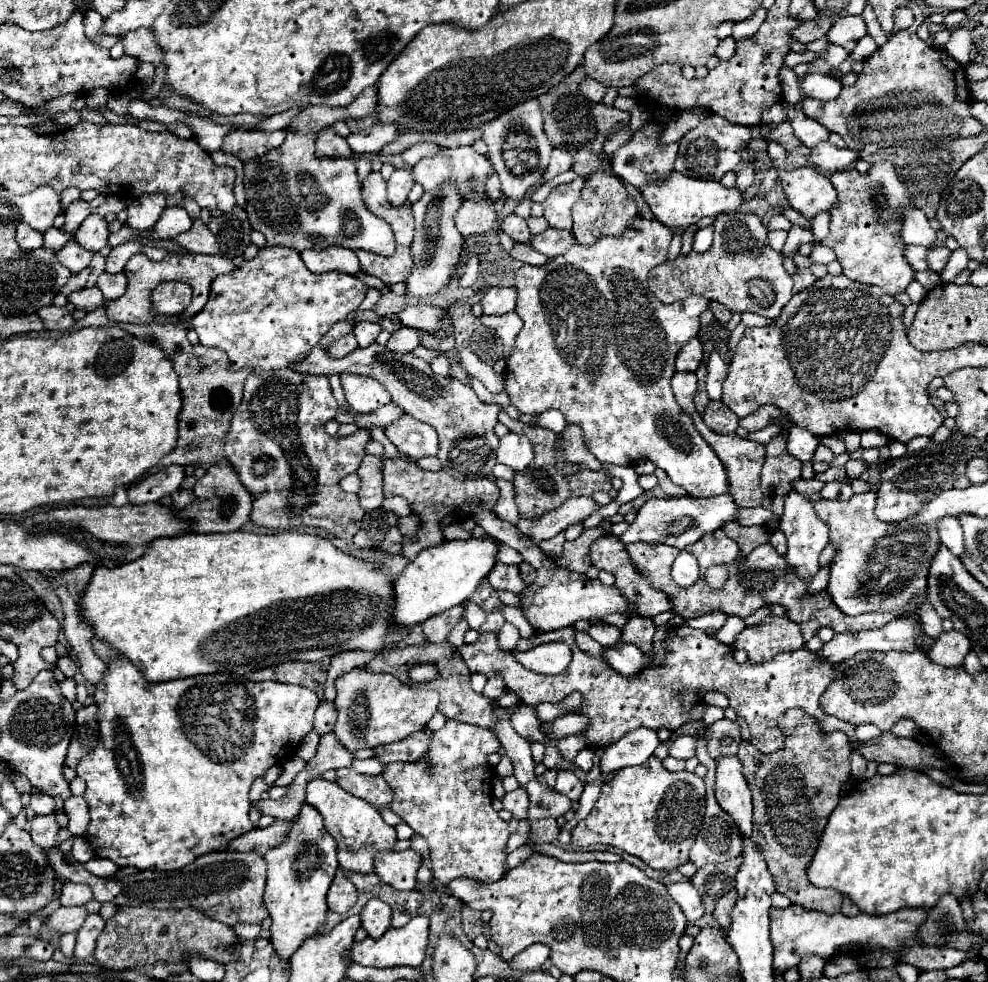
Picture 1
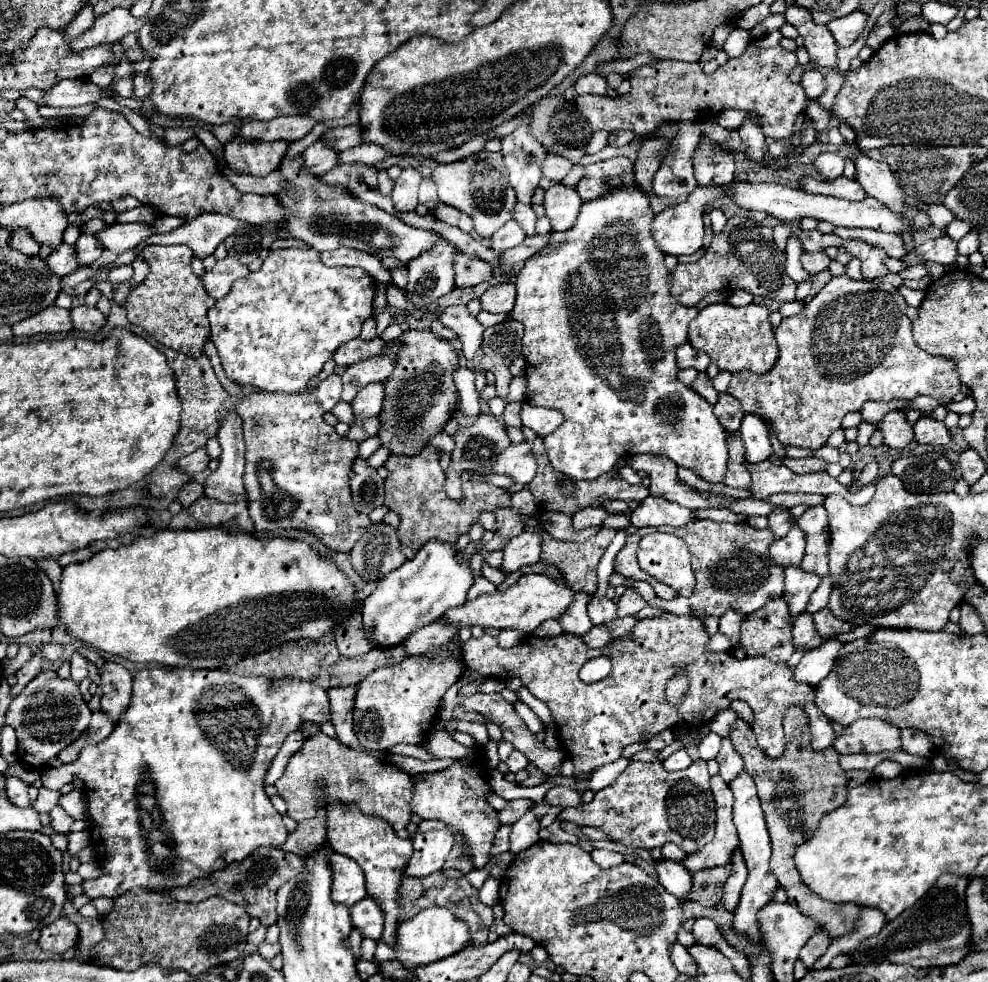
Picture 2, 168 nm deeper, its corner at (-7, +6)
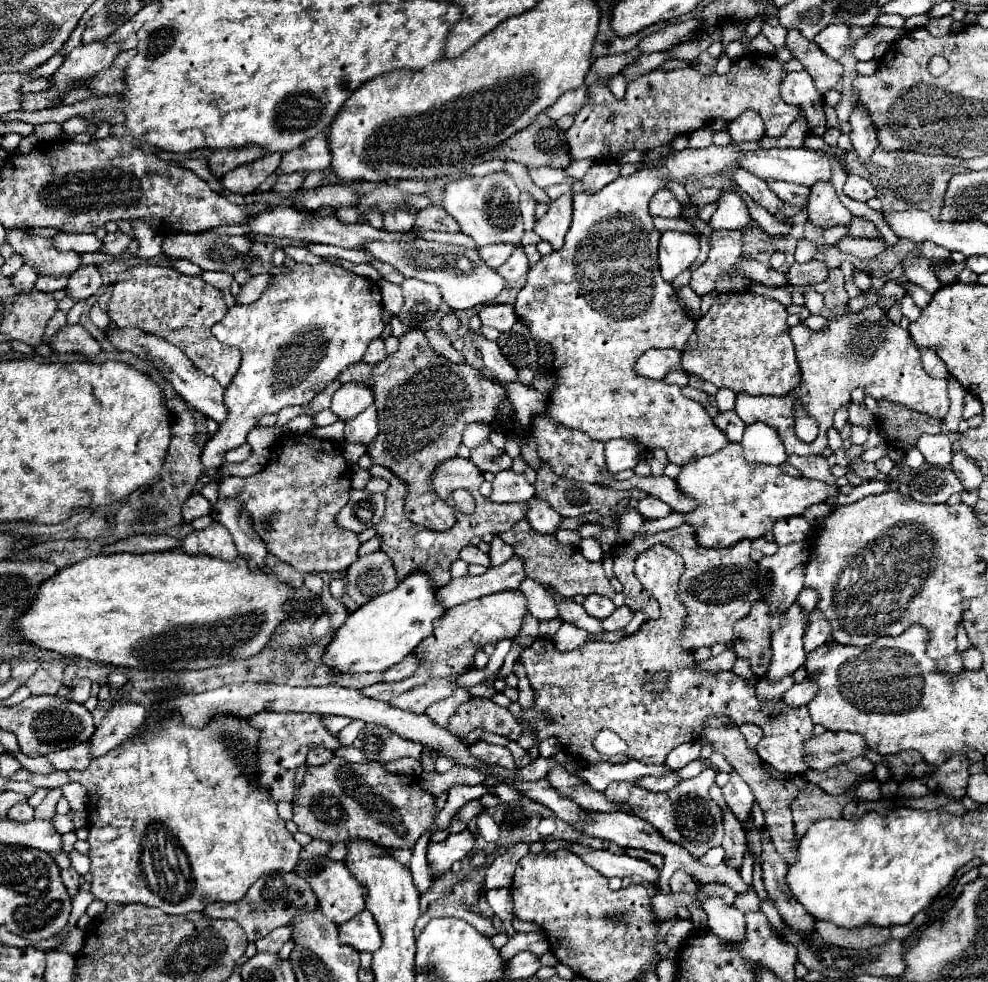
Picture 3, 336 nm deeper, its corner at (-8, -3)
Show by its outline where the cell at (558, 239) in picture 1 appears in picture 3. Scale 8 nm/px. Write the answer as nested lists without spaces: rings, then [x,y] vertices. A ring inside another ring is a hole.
[[[517,248],[517,250],[511,254],[511,258],[509,258],[503,266],[497,268],[497,272],[499,272],[507,282],[519,280],[521,276],[527,274],[527,270],[529,270],[529,260],[527,260],[527,256],[525,256],[525,252],[523,252],[521,248]]]

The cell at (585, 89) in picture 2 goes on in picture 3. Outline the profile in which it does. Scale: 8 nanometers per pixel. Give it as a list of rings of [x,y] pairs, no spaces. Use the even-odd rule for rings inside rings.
[[[581,86],[581,88],[577,88],[577,90],[573,90],[573,92],[565,92],[549,110],[547,110],[547,114],[549,114],[549,118],[551,120],[559,120],[561,116],[565,116],[565,114],[577,114],[579,112],[579,108],[581,106],[585,106],[589,102],[589,90],[587,90],[587,86]]]

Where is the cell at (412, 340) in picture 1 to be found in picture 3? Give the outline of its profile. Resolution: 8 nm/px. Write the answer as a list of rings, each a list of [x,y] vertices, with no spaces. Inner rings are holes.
[[[343,384],[333,394],[331,410],[341,420],[351,420],[359,412],[363,412],[367,406],[373,404],[373,390],[367,384]]]

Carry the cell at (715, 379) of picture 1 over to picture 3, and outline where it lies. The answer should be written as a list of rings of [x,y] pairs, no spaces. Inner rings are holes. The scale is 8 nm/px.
[[[719,388],[717,394],[715,394],[715,400],[717,400],[717,406],[719,406],[721,412],[735,408],[735,392],[733,392],[733,390],[727,390],[727,388],[723,390],[723,388]]]

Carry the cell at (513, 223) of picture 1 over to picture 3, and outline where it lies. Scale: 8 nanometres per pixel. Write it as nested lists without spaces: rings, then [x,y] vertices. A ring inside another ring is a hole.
[[[493,244],[493,246],[483,246],[479,248],[479,256],[485,260],[485,264],[489,268],[499,268],[503,262],[507,262],[507,258],[513,254],[517,246],[513,244]]]

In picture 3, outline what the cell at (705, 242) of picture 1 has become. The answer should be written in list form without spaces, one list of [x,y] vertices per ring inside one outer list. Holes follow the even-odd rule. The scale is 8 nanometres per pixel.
[[[723,192],[717,200],[717,212],[711,218],[713,230],[741,230],[749,224],[745,200],[735,192]]]

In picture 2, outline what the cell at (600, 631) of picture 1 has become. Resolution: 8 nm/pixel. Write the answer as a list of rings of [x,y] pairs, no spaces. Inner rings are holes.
[[[590,597],[588,615],[594,625],[602,625],[604,621],[616,619],[616,605],[608,597]]]

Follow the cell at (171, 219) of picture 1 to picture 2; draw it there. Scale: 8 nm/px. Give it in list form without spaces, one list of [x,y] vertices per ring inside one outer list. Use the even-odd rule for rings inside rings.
[[[130,223],[130,225],[110,225],[96,233],[96,239],[102,243],[104,249],[120,255],[128,249],[134,249],[138,243],[142,243],[146,237],[150,237],[152,223]]]

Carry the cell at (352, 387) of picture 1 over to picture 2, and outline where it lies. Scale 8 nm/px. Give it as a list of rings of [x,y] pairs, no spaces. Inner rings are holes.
[[[372,383],[358,391],[356,399],[352,401],[354,419],[364,421],[368,417],[376,417],[382,411],[384,401],[384,383]]]

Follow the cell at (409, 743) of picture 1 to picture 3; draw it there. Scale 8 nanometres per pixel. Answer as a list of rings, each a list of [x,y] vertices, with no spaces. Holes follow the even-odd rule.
[[[477,742],[473,746],[469,746],[469,754],[481,762],[487,764],[497,764],[505,770],[515,770],[517,764],[513,760],[513,756],[509,754],[507,748],[503,746],[493,746],[493,744],[485,744],[485,742]]]

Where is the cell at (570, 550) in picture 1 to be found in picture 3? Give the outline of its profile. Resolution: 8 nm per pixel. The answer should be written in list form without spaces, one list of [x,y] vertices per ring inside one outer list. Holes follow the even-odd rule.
[[[527,520],[517,522],[509,532],[499,534],[507,544],[513,544],[515,554],[525,558],[525,574],[531,576],[535,582],[539,584],[547,584],[553,586],[561,596],[589,596],[589,594],[599,594],[605,596],[609,600],[615,598],[615,590],[611,588],[605,572],[603,572],[603,562],[589,562],[579,548],[571,548],[571,546],[559,546],[555,536],[551,534],[539,534],[531,528],[531,524]]]

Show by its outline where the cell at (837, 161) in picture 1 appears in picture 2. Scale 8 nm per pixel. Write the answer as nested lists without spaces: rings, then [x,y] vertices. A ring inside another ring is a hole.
[[[820,153],[814,161],[814,167],[822,175],[822,179],[834,181],[844,173],[844,159],[838,153]]]

